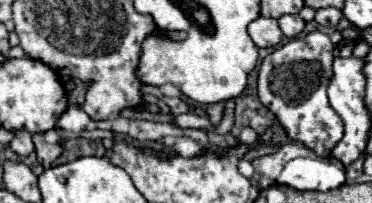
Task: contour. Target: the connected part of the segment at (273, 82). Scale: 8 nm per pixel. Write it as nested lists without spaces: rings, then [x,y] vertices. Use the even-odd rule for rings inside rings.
[[[315,30],[315,32],[309,32],[305,38],[295,38],[287,44],[283,44],[281,48],[277,48],[275,52],[271,52],[263,60],[263,64],[259,68],[259,80],[257,80],[259,100],[263,102],[263,106],[267,106],[277,116],[277,120],[285,128],[287,136],[295,142],[303,142],[307,148],[315,150],[317,156],[323,156],[323,158],[327,158],[331,154],[331,150],[335,148],[335,144],[343,138],[343,122],[333,112],[333,108],[329,106],[329,100],[327,100],[327,80],[331,78],[331,62],[333,62],[333,44],[327,34]],[[319,124],[327,124],[327,132],[321,130]]]

